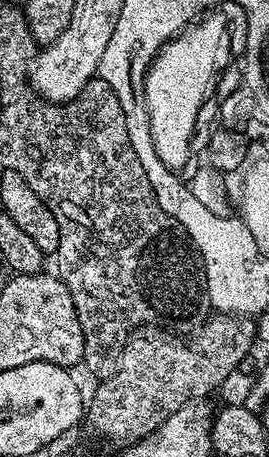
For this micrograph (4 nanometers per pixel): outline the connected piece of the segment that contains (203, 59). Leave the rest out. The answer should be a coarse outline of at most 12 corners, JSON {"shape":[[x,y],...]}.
{"shape":[[221,17],[143,67],[140,100],[166,171],[199,157],[217,121]]}

